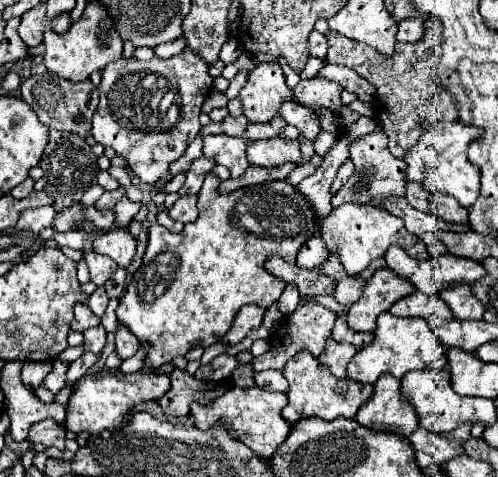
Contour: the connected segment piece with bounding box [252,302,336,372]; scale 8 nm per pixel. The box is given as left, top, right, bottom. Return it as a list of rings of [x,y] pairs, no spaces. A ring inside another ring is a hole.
[[[300,302],[298,308],[290,316],[286,316],[280,322],[280,326],[276,326],[276,330],[272,332],[270,350],[252,360],[254,372],[262,372],[262,370],[270,370],[270,368],[284,370],[286,362],[300,350],[308,350],[308,352],[312,352],[312,356],[320,356],[320,352],[324,350],[324,342],[330,338],[330,332],[334,328],[334,320],[336,320],[336,314],[332,310],[328,310],[326,306]]]

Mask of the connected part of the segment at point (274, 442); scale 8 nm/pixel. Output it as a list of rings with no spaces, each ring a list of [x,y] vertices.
[[[230,388],[226,394],[222,394],[220,398],[216,398],[214,402],[210,402],[210,406],[202,406],[202,404],[194,404],[190,414],[194,418],[194,424],[200,430],[206,430],[212,426],[212,420],[224,416],[230,420],[232,428],[230,432],[242,440],[248,448],[252,448],[262,460],[270,460],[270,456],[276,452],[276,448],[288,438],[292,424],[286,422],[280,412],[282,408],[288,404],[288,398],[284,392],[268,392],[262,388]]]

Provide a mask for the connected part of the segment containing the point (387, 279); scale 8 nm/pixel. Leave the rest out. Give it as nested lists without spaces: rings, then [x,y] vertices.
[[[380,268],[366,282],[364,292],[358,302],[348,310],[348,326],[356,332],[372,332],[376,328],[378,314],[390,310],[390,306],[412,294],[414,286],[406,278],[398,278],[390,268]]]

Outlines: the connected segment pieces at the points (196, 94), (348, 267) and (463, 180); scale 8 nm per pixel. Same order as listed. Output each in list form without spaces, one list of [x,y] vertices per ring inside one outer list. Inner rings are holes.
[[[192,50],[162,60],[154,56],[148,62],[120,58],[102,70],[100,104],[92,120],[92,136],[102,146],[114,148],[116,154],[128,160],[128,170],[146,184],[158,178],[168,178],[168,166],[180,158],[190,140],[202,128],[198,116],[200,106],[212,90],[208,64]]]
[[[342,204],[334,208],[324,220],[322,220],[322,240],[328,250],[336,250],[340,254],[340,262],[348,274],[360,274],[368,264],[380,256],[386,254],[388,246],[398,244],[402,246],[412,258],[416,260],[428,260],[430,252],[426,244],[410,234],[404,228],[404,222],[384,208],[374,208],[374,206],[358,206],[358,204]]]
[[[436,122],[432,128],[428,128],[416,142],[416,146],[406,152],[404,162],[408,164],[406,168],[406,178],[412,182],[418,182],[428,188],[430,194],[440,192],[440,194],[450,194],[454,196],[462,206],[470,208],[478,194],[480,194],[480,174],[478,168],[468,160],[466,148],[468,144],[482,134],[482,130],[474,126],[466,126],[464,122]]]

